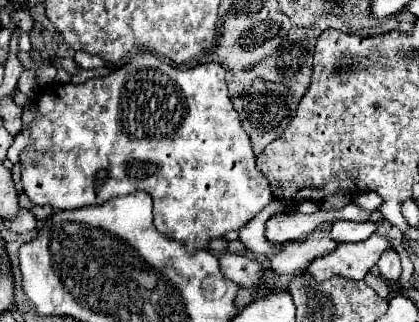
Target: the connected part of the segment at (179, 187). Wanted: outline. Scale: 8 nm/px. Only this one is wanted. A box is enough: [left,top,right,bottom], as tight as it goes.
[21,50,271,250]

